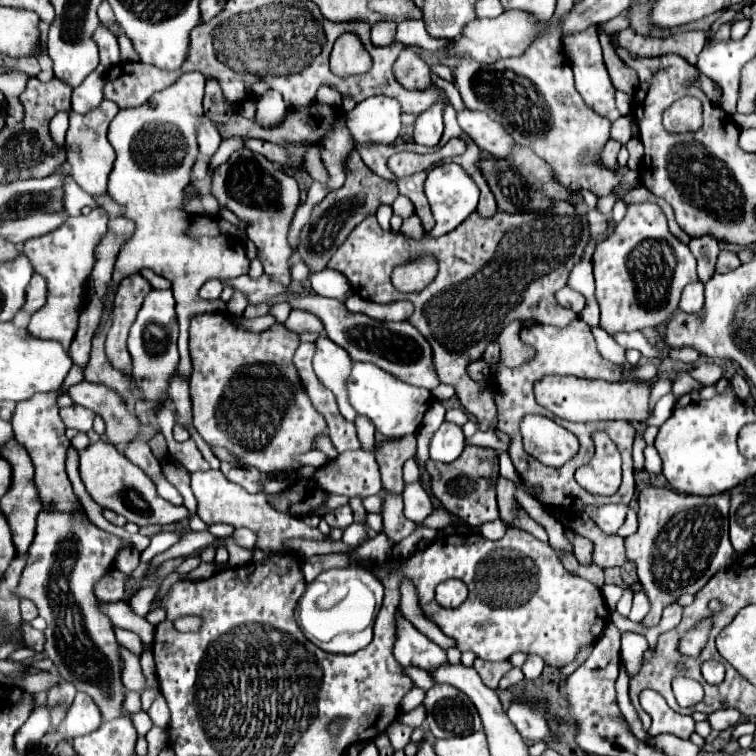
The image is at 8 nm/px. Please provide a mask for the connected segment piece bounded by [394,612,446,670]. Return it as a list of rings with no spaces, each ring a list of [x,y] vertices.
[[[402,612],[394,614],[396,618],[396,642],[394,642],[394,658],[402,666],[420,666],[424,670],[432,670],[446,662],[446,652],[418,632]]]

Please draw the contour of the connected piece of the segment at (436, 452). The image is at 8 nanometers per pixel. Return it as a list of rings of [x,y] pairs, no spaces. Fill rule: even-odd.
[[[444,422],[430,438],[428,454],[436,462],[454,462],[464,450],[462,428],[450,422]]]

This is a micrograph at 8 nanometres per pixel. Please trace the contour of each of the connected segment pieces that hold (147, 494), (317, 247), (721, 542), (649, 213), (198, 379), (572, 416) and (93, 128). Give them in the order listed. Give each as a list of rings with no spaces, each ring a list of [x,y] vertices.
[[[98,440],[80,452],[80,476],[88,494],[94,498],[96,504],[124,516],[128,522],[134,522],[138,526],[172,524],[188,516],[184,506],[178,508],[160,498],[152,480],[108,442]]]
[[[352,152],[348,156],[346,170],[348,172],[346,172],[344,186],[338,188],[338,190],[332,190],[330,194],[326,194],[326,198],[312,208],[310,222],[300,232],[298,254],[308,264],[312,274],[316,274],[316,272],[326,268],[330,256],[334,256],[334,252],[340,248],[340,244],[346,240],[346,236],[352,232],[352,228],[356,224],[360,224],[368,214],[376,214],[376,208],[380,204],[392,204],[396,200],[396,196],[398,196],[396,184],[376,176],[362,162],[362,158],[356,152]]]
[[[648,484],[638,494],[638,522],[640,528],[636,534],[626,538],[626,554],[638,568],[638,580],[642,590],[650,600],[650,612],[642,620],[644,628],[658,626],[662,618],[662,610],[668,604],[674,604],[682,594],[696,594],[706,586],[706,582],[718,572],[730,568],[736,562],[736,552],[728,538],[728,510],[730,510],[730,492],[714,494],[714,496],[686,496],[678,494],[670,488],[660,488]]]
[[[650,202],[628,206],[624,220],[614,228],[612,236],[596,244],[592,264],[596,300],[602,310],[600,328],[610,336],[666,324],[678,310],[684,286],[698,280],[694,254],[670,234],[664,212],[658,204]]]
[[[206,312],[206,314],[196,314],[190,320],[190,356],[194,362],[194,372],[190,378],[190,398],[192,398],[192,414],[194,414],[194,426],[200,432],[200,436],[206,440],[206,444],[212,448],[212,452],[216,454],[216,458],[220,462],[236,462],[236,464],[248,464],[248,466],[256,466],[260,472],[268,474],[268,476],[290,476],[292,472],[300,470],[304,464],[296,460],[298,454],[304,454],[308,450],[312,450],[314,446],[314,438],[326,428],[326,420],[324,416],[312,406],[302,380],[294,368],[294,352],[300,346],[300,336],[296,332],[286,330],[282,324],[274,324],[268,330],[262,332],[250,332],[248,328],[240,326],[230,314],[226,312]]]
[[[546,376],[534,386],[536,400],[548,408],[554,416],[570,422],[588,422],[588,420],[626,420],[642,422],[650,410],[650,382],[604,382],[604,380],[584,380],[574,376]]]
[[[104,100],[100,104],[100,108],[96,108],[94,112],[88,112],[88,114],[70,112],[70,128],[66,134],[66,162],[68,162],[70,174],[78,182],[78,186],[92,196],[106,192],[108,174],[114,164],[114,148],[110,146],[106,132],[108,132],[108,124],[114,120],[114,116],[118,112],[120,112],[118,104],[114,104],[110,100]]]

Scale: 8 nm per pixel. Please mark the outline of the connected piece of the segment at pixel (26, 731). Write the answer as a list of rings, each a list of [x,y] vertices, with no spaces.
[[[40,708],[40,710],[34,710],[30,714],[30,718],[24,722],[24,726],[16,732],[16,738],[14,738],[14,746],[20,754],[26,754],[28,752],[28,742],[30,740],[38,740],[42,738],[46,732],[48,732],[48,726],[50,726],[50,716],[48,716],[48,708]]]

